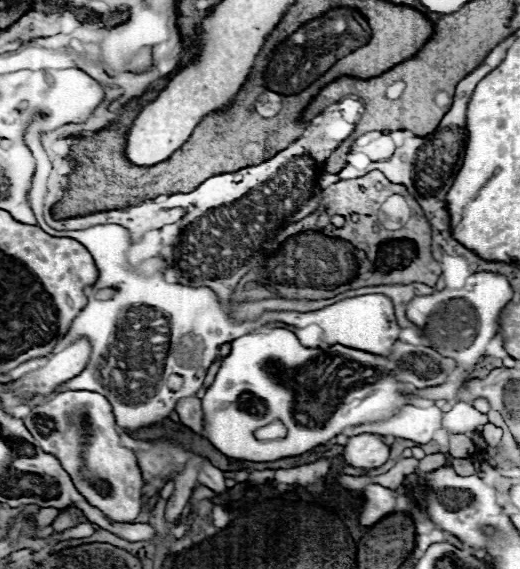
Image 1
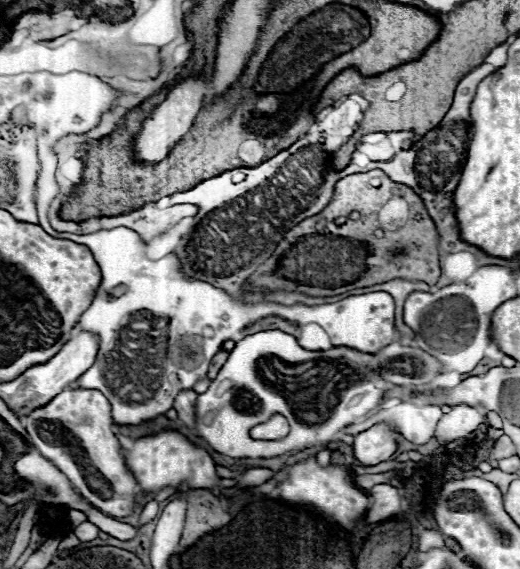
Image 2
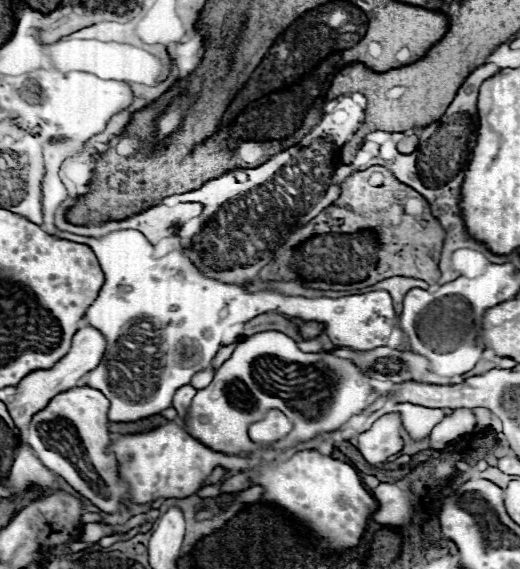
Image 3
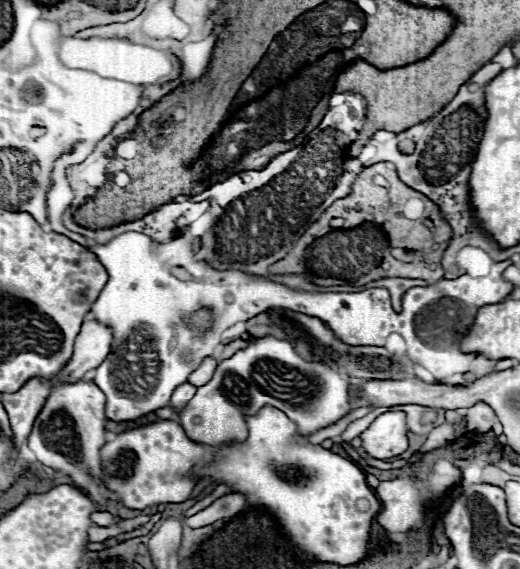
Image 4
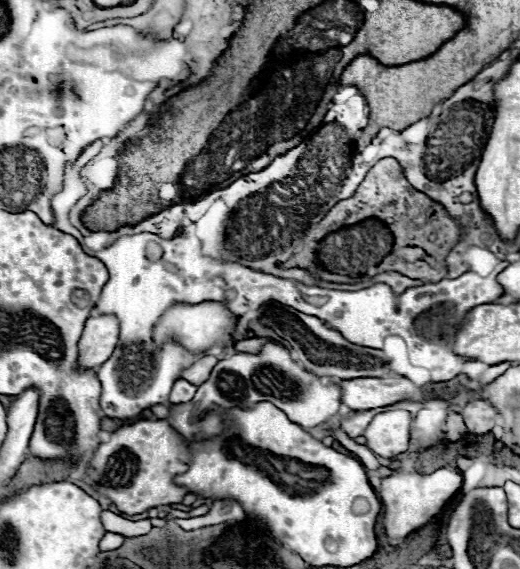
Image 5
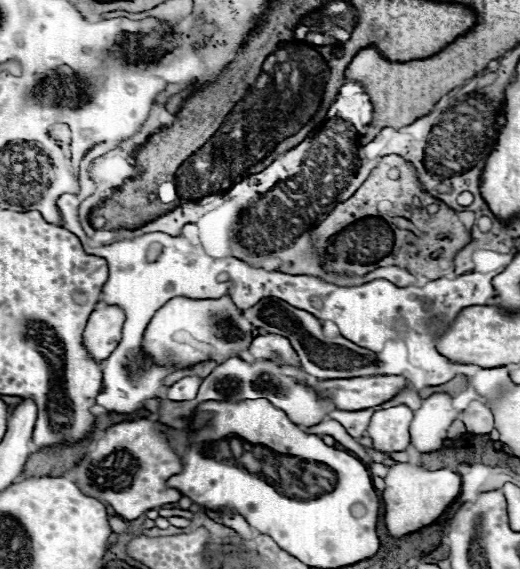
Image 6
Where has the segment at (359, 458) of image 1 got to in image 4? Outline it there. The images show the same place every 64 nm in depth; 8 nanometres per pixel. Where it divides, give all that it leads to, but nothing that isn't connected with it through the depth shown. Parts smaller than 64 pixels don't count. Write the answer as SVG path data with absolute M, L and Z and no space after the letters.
M384 412L370 424L366 432L360 434L362 448L370 458L388 460L408 448L406 432L408 428L404 412Z

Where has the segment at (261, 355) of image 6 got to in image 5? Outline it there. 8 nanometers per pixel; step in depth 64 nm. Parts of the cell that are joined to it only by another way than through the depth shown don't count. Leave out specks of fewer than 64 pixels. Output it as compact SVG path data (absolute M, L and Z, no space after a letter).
M248 338L248 340L240 340L234 344L236 352L258 352L266 342L270 342L270 338Z

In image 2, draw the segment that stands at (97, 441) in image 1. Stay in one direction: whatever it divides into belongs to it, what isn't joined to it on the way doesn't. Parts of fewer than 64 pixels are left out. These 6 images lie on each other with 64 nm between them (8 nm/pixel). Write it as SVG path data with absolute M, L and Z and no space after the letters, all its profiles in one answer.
M64 390L52 402L34 410L34 420L22 420L32 444L52 460L74 484L74 488L104 514L124 518L134 512L138 482L126 468L120 442L112 432L110 402L98 390Z

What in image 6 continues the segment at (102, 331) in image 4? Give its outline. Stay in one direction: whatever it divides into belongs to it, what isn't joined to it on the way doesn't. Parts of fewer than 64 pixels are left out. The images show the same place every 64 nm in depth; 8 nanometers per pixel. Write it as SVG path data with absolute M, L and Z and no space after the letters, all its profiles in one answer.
M98 306L86 324L82 344L96 362L106 360L120 342L124 312L118 306Z

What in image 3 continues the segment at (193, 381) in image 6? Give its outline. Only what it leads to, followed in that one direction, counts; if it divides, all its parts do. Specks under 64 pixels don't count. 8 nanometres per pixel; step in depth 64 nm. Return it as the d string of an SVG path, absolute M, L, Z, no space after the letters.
M182 386L182 388L178 388L178 392L174 394L174 408L178 410L178 416L182 418L182 420L186 420L186 416L188 416L188 408L190 408L190 404L192 404L192 398L196 396L196 388L192 388L192 386Z

